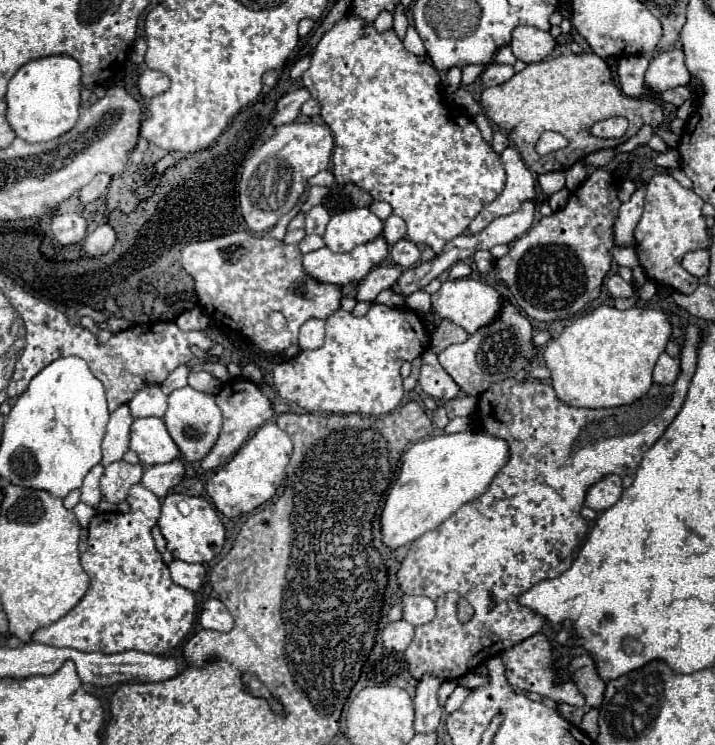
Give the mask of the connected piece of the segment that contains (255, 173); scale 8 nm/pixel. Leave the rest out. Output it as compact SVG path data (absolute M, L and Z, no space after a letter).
M288 122L276 126L274 136L260 146L260 150L246 160L242 180L238 184L240 208L248 228L256 234L270 230L278 218L294 208L300 200L308 178L328 170L332 158L334 138L328 126L316 122Z

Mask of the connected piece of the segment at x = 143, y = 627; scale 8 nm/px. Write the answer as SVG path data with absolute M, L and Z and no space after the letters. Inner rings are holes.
M134 484L128 492L126 502L130 504L130 512L106 512L96 514L88 528L88 550L80 556L82 568L90 576L90 588L84 598L74 606L64 618L48 628L36 630L32 642L58 646L58 648L76 648L80 652L124 652L138 650L150 654L164 655L164 652L178 646L184 636L190 632L194 622L194 594L182 586L176 586L170 580L168 566L162 562L160 552L156 550L152 528L160 516L160 498L152 494L142 484Z

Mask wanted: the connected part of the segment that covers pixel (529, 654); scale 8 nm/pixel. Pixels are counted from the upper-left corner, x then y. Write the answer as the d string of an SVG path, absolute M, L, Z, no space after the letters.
M534 634L534 636L530 636L530 640L524 640L522 644L502 652L502 660L506 664L506 676L508 676L510 684L518 692L532 690L532 692L538 692L538 694L548 696L552 700L558 700L558 702L568 702L568 704L574 704L574 706L584 706L584 698L576 690L574 684L554 686L554 672L552 672L552 658L554 656L556 656L556 652L554 652L550 640L544 634Z

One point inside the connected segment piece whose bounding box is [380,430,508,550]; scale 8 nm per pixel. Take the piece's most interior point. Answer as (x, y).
(438, 475)

